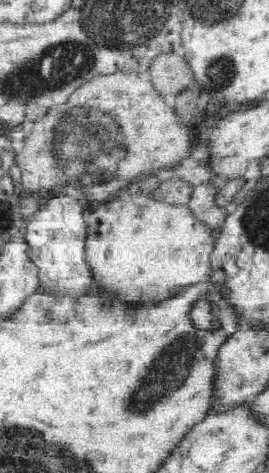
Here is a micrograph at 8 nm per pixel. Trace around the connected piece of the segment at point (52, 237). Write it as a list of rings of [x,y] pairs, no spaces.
[[[57,195],[47,203],[45,209],[35,213],[35,219],[31,219],[25,227],[24,239],[30,248],[30,259],[38,267],[39,281],[41,288],[46,293],[79,295],[88,290],[88,287],[95,285],[95,276],[93,268],[89,266],[86,257],[86,242],[88,239],[89,228],[83,219],[86,215],[83,209],[83,203],[77,199],[71,199],[68,196]]]

